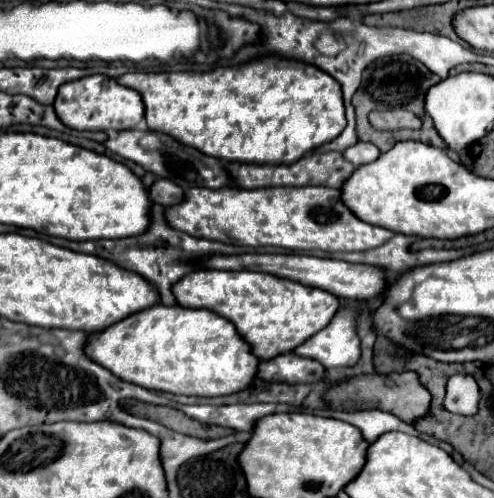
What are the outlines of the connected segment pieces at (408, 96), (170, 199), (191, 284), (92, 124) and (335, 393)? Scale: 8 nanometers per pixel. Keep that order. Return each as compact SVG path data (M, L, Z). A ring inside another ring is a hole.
M386 57L386 59L378 59L374 61L372 65L366 67L364 71L364 77L362 77L362 85L360 89L354 93L352 97L352 105L356 109L356 133L358 133L358 139L360 141L368 141L368 143L374 143L382 153L388 151L394 143L398 141L422 141L422 143L428 143L432 147L440 147L440 149L446 149L448 145L444 143L444 139L436 133L434 125L430 123L430 117L426 115L426 121L422 123L420 129L416 131L376 131L370 123L368 123L368 113L372 109L378 109L378 107L400 107L400 109L424 109L424 97L426 97L426 91L430 89L430 85L436 85L440 81L438 75L430 73L420 61L412 59L412 57Z
M158 179L150 187L150 197L158 205L172 207L172 205L178 205L184 199L184 189L180 189L180 185L176 185L176 183L168 181L168 179Z
M200 269L188 273L174 285L172 291L178 305L190 309L208 309L232 321L238 333L252 345L256 357L262 361L300 347L312 335L322 331L340 307L338 297L328 291L256 271Z
M90 75L78 81L64 83L58 91L54 107L58 119L66 127L76 131L128 131L134 129L144 117L142 97L106 75Z
M412 371L390 373L390 375L358 375L346 379L342 385L326 391L324 401L336 411L362 411L362 409L382 409L402 421L414 425L418 419L430 415L430 393L418 381L418 375Z

